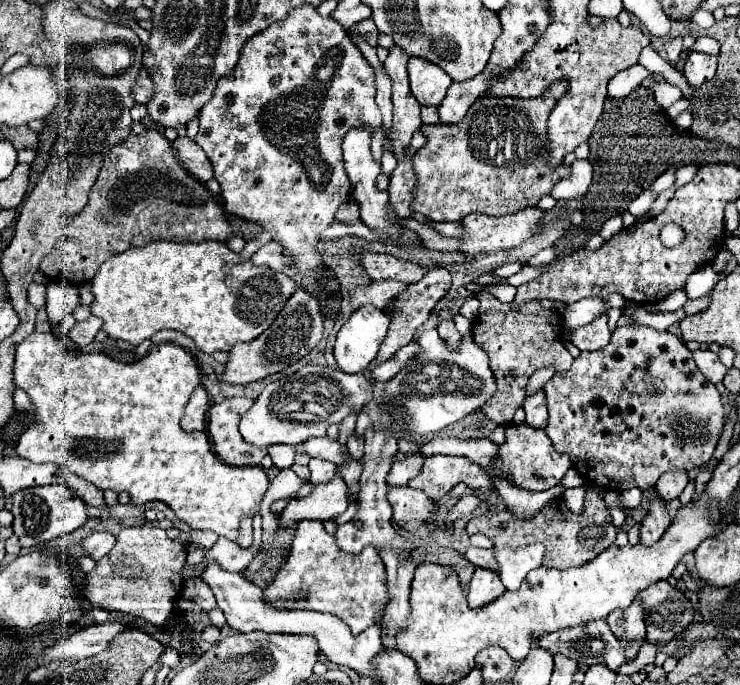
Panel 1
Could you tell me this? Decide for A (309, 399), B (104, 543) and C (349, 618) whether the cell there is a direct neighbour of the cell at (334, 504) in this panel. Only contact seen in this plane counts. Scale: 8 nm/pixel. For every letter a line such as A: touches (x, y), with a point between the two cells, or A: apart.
A: apart
B: apart
C: touches (310, 519)

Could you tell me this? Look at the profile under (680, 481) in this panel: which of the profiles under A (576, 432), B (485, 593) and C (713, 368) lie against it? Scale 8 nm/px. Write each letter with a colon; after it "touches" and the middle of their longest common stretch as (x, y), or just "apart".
A: touches (666, 472)
B: apart
C: apart

